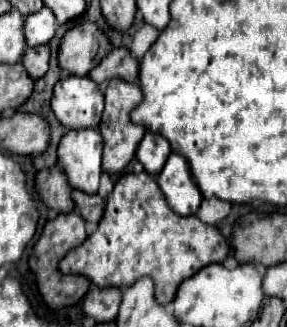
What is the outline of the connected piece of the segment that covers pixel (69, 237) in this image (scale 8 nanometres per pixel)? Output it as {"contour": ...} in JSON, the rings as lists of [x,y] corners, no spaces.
{"contour":[[[69,212],[69,214],[59,214],[55,220],[49,220],[39,236],[39,240],[33,246],[33,252],[29,256],[29,268],[37,278],[37,288],[39,294],[43,296],[45,304],[53,310],[57,308],[67,308],[73,306],[77,300],[81,300],[87,292],[89,282],[83,276],[65,276],[57,270],[59,260],[65,256],[65,252],[69,252],[71,248],[79,246],[83,240],[87,238],[87,230],[85,230],[85,222],[77,212]]]}

